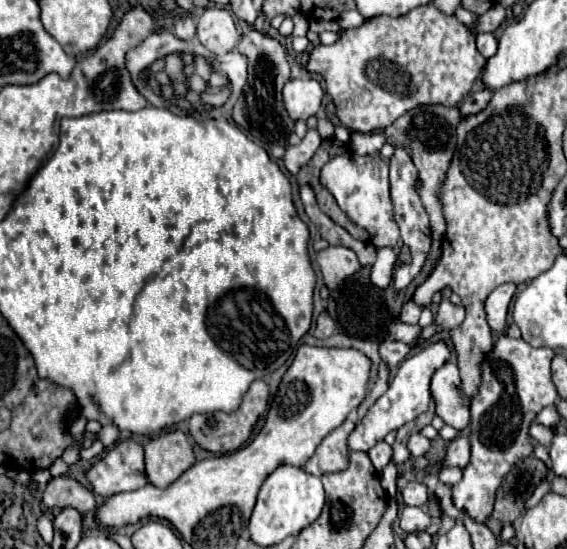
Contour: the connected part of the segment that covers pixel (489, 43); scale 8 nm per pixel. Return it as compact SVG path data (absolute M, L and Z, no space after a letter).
M477 34L477 50L485 58L491 58L497 52L497 38L493 34Z

